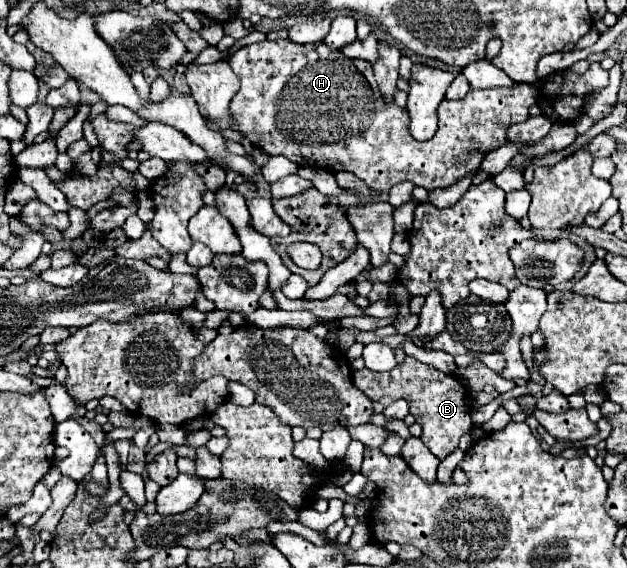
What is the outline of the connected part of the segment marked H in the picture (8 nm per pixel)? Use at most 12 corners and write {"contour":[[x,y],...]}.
{"contour":[[324,42],[228,62],[232,130],[388,192],[454,184],[506,144],[532,84],[442,100],[410,138]]}

